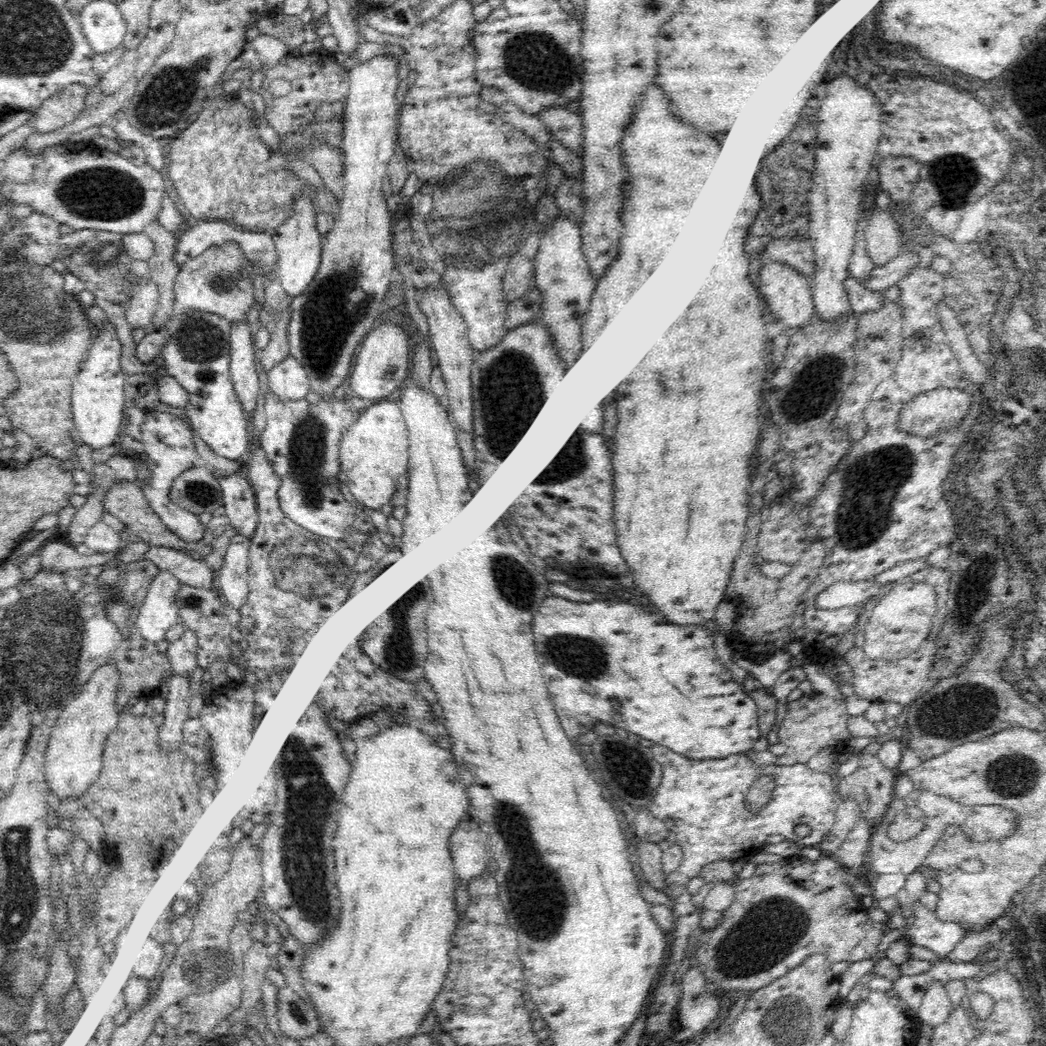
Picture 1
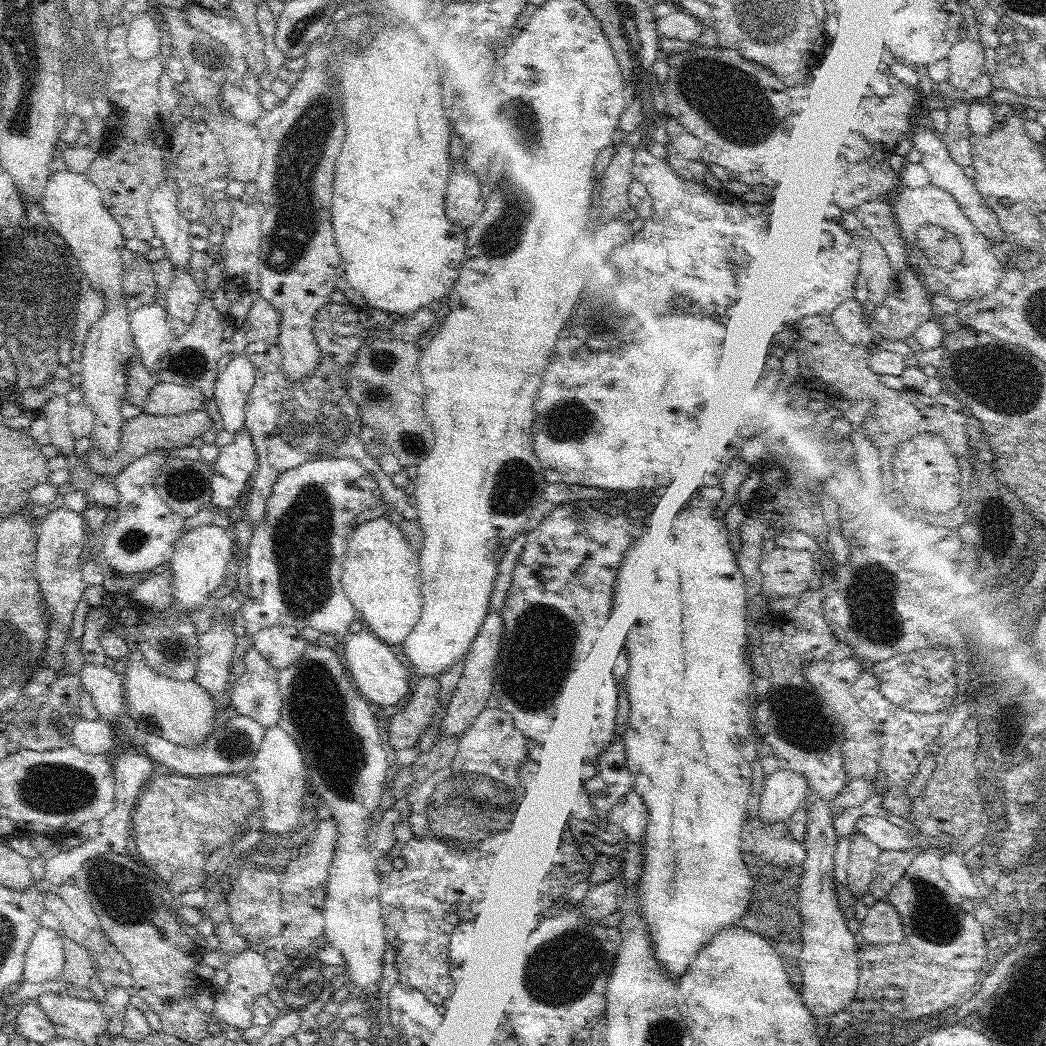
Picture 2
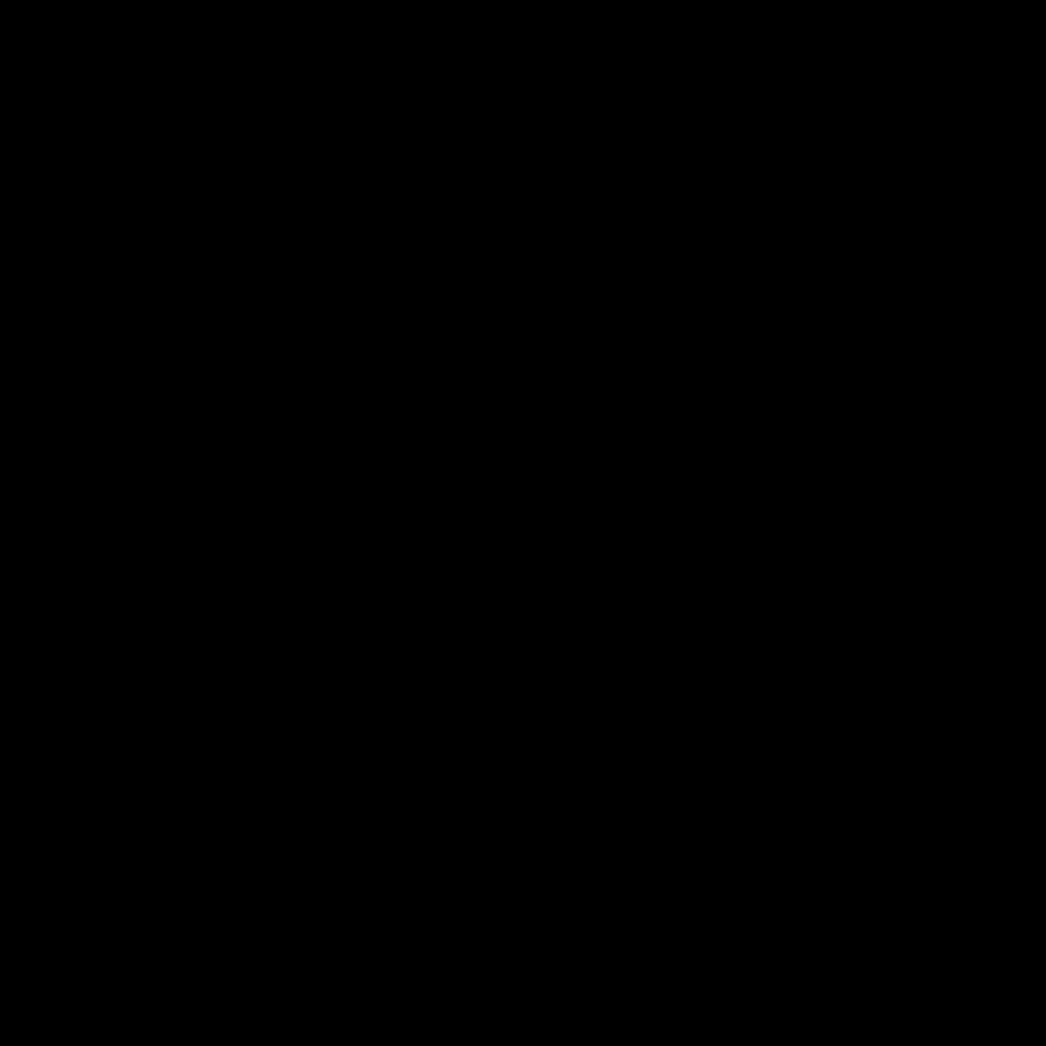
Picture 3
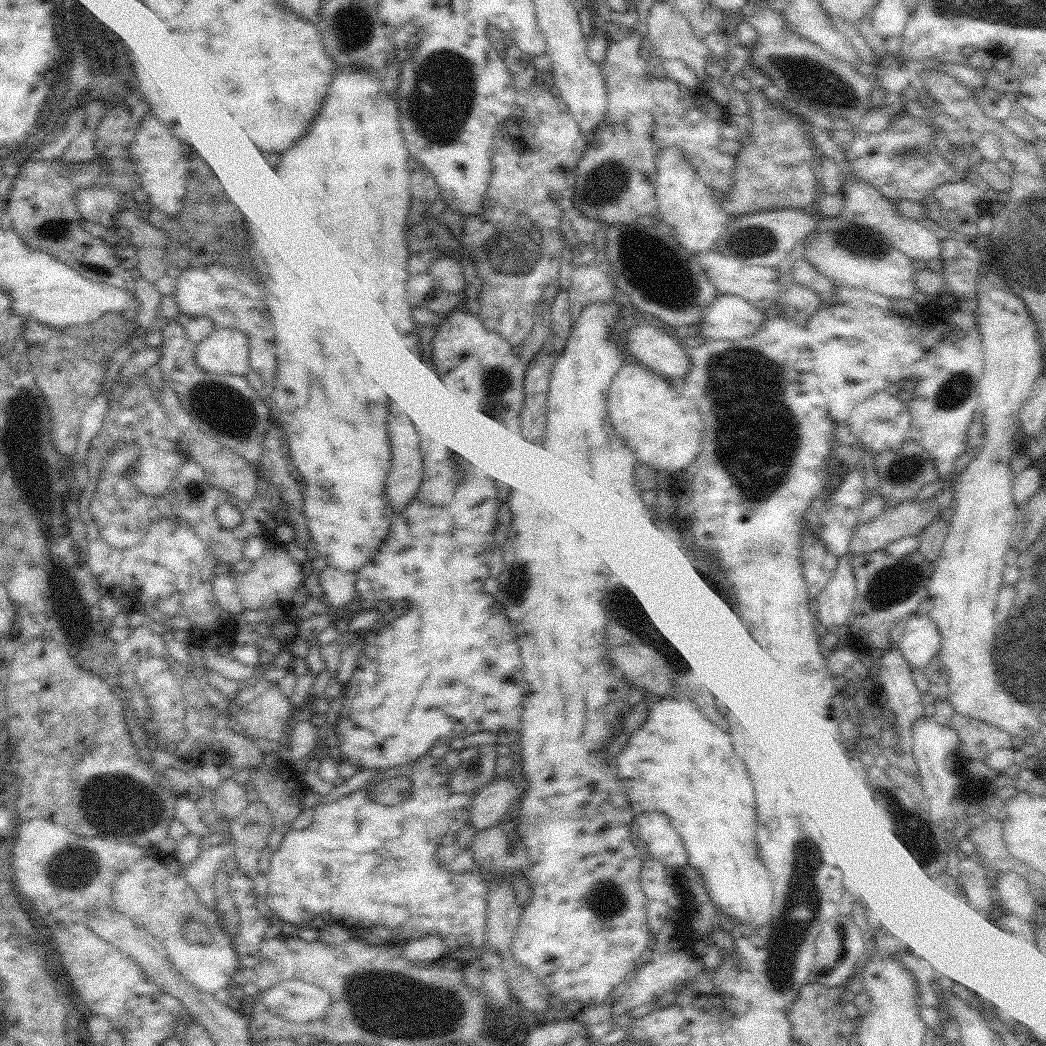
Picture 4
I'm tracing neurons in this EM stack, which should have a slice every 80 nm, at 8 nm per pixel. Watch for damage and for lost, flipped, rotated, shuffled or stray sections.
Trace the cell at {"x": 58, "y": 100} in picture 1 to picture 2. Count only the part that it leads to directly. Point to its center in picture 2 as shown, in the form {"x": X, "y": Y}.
{"x": 11, "y": 869}

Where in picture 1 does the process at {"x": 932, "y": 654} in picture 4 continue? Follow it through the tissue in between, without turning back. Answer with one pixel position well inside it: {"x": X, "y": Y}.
{"x": 159, "y": 611}

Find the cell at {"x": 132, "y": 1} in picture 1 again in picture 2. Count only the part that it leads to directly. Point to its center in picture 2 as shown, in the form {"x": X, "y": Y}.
{"x": 77, "y": 970}

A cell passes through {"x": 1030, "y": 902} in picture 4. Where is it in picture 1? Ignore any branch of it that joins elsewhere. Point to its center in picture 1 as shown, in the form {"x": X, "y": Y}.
{"x": 143, "y": 962}

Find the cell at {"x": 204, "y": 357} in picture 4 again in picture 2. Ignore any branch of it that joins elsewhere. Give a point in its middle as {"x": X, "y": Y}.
{"x": 783, "y": 790}

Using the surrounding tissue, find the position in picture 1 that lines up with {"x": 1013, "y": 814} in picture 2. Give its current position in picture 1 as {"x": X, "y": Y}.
{"x": 1037, "y": 291}

